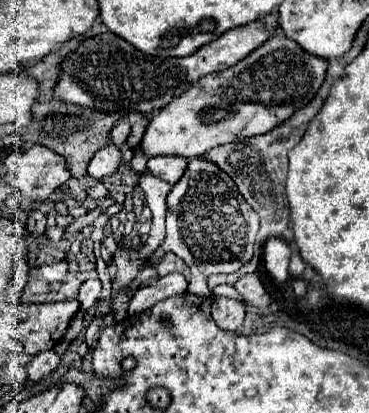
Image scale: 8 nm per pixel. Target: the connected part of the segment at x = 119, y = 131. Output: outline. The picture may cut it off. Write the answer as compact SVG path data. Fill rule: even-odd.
M120 119L120 121L114 125L114 129L110 131L110 139L112 139L116 145L120 145L120 143L126 141L128 133L130 133L130 123L128 123L126 119Z

